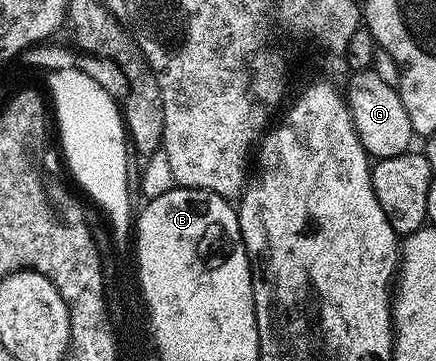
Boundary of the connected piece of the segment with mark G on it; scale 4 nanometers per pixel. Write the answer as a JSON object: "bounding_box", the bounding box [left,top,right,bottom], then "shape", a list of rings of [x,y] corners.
{"bounding_box":[347,68,415,160],"shape":[[[372,68],[358,70],[352,77],[347,89],[347,101],[355,132],[366,154],[376,160],[406,153],[412,147],[409,145],[415,141],[415,135],[411,128],[411,116],[407,116],[407,108],[403,108],[398,87],[387,84]]]}

